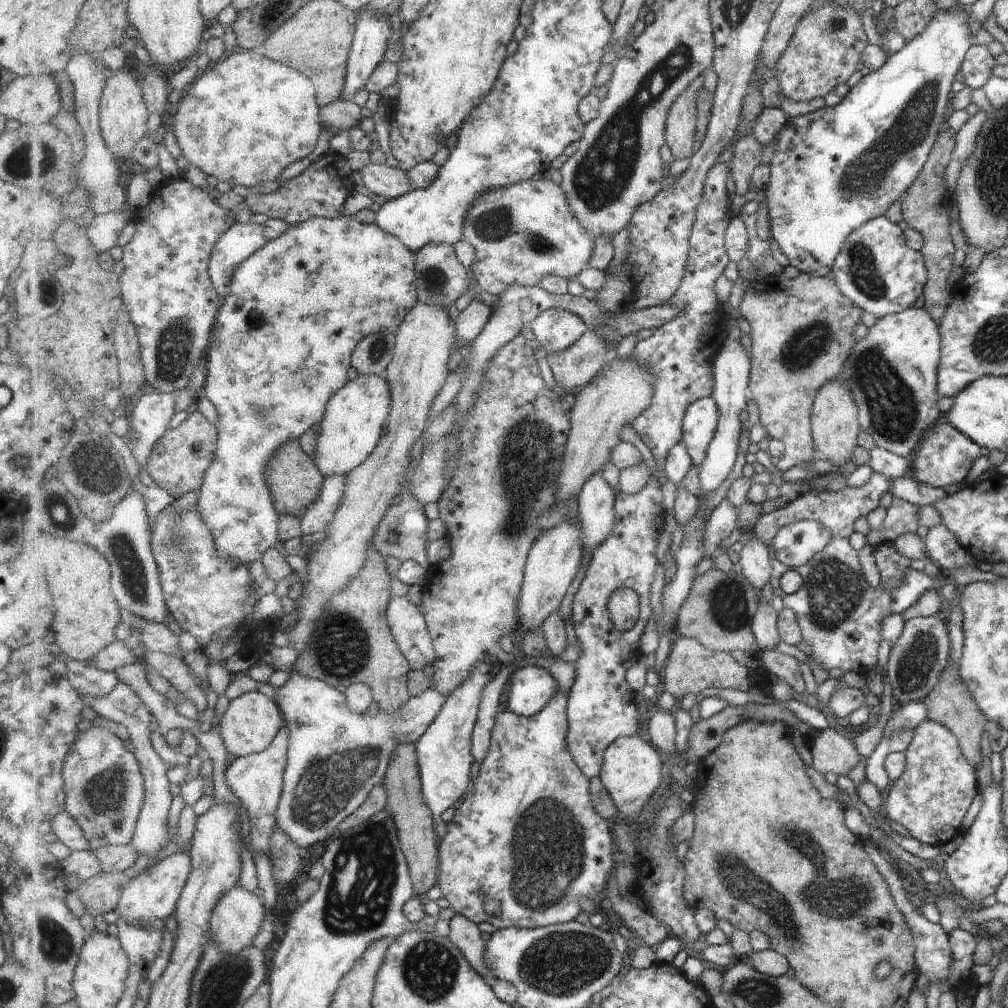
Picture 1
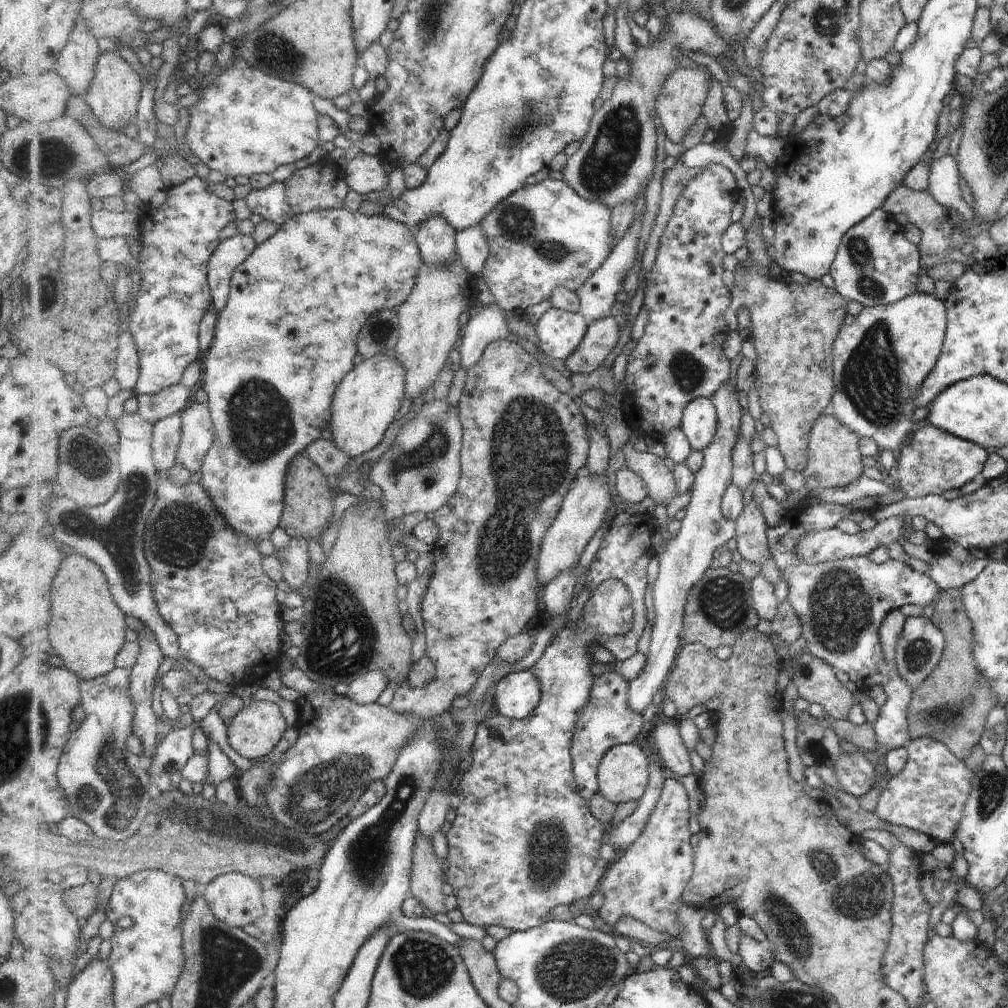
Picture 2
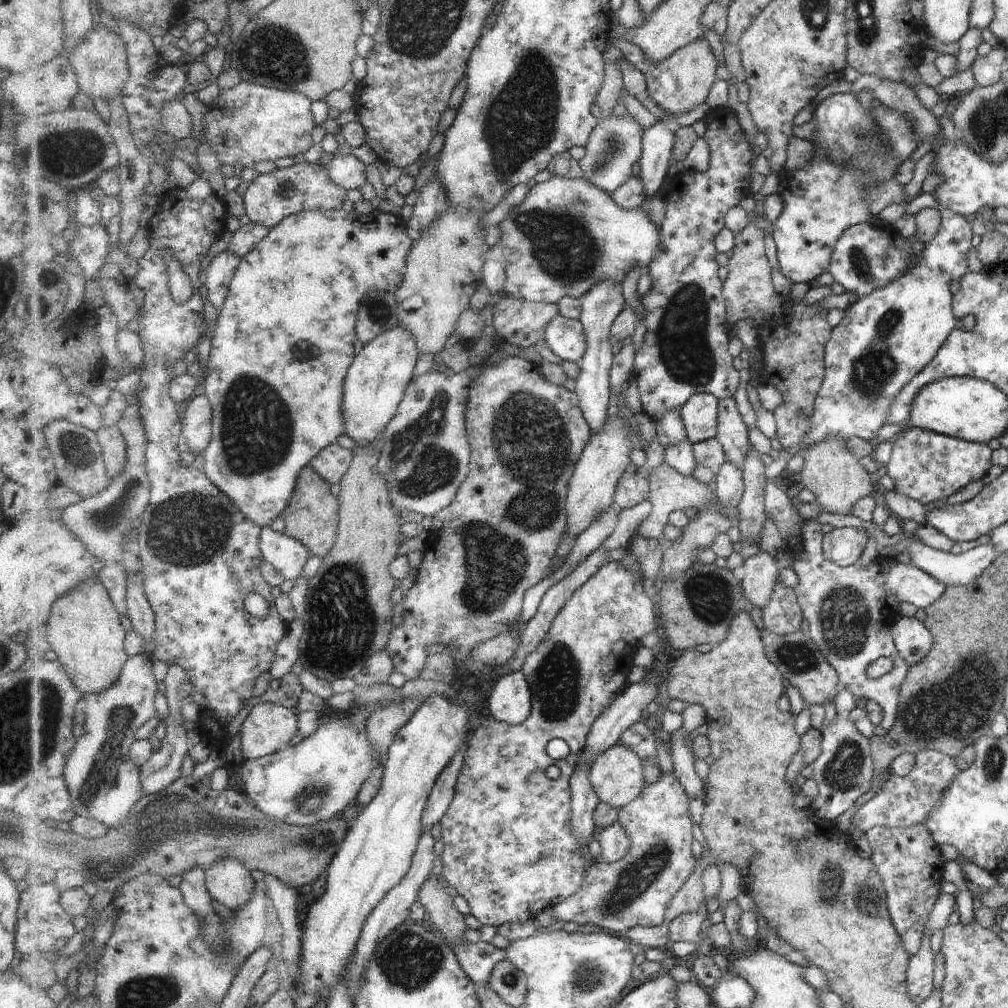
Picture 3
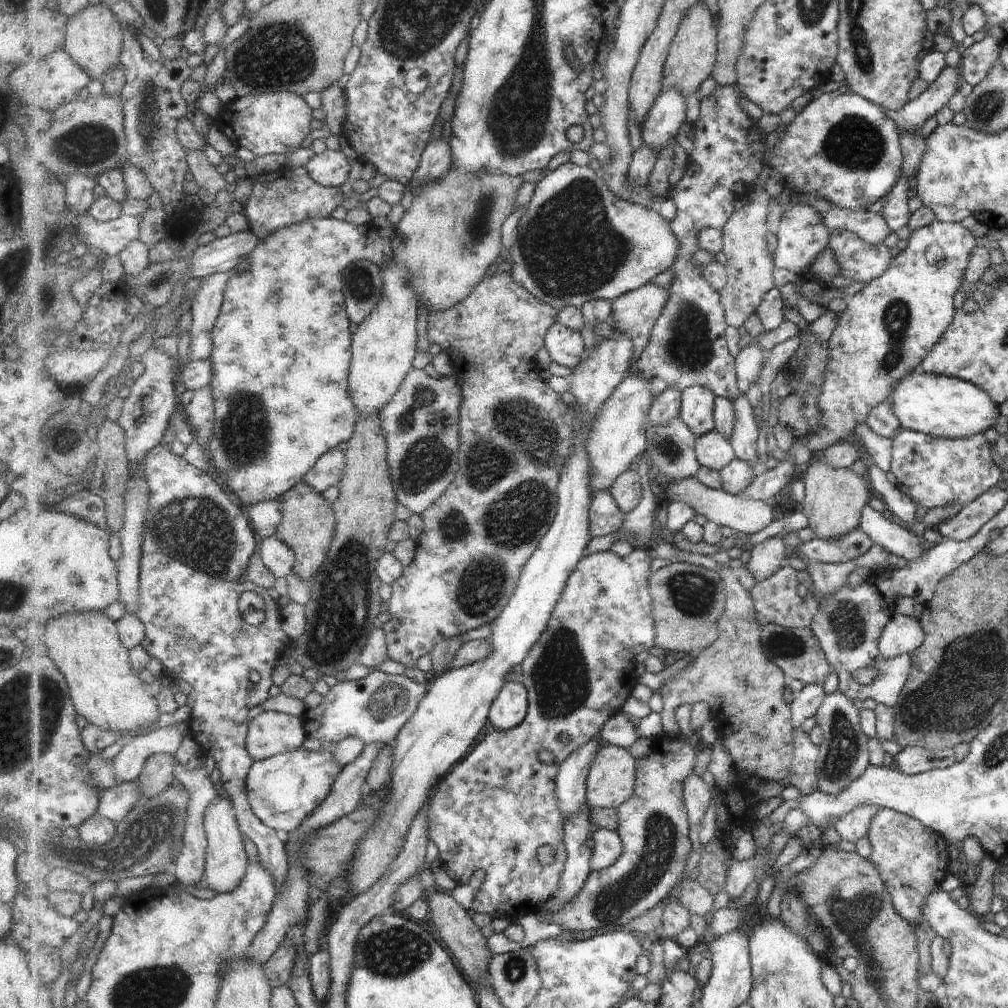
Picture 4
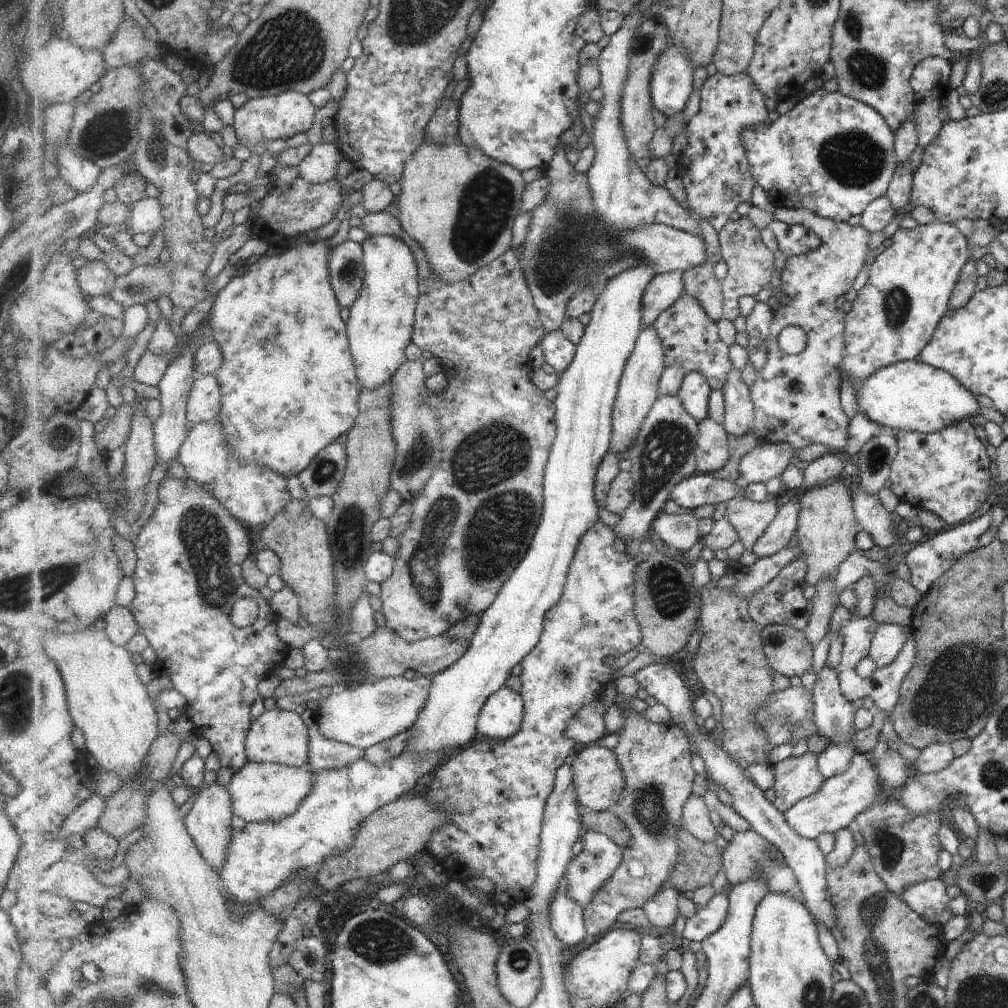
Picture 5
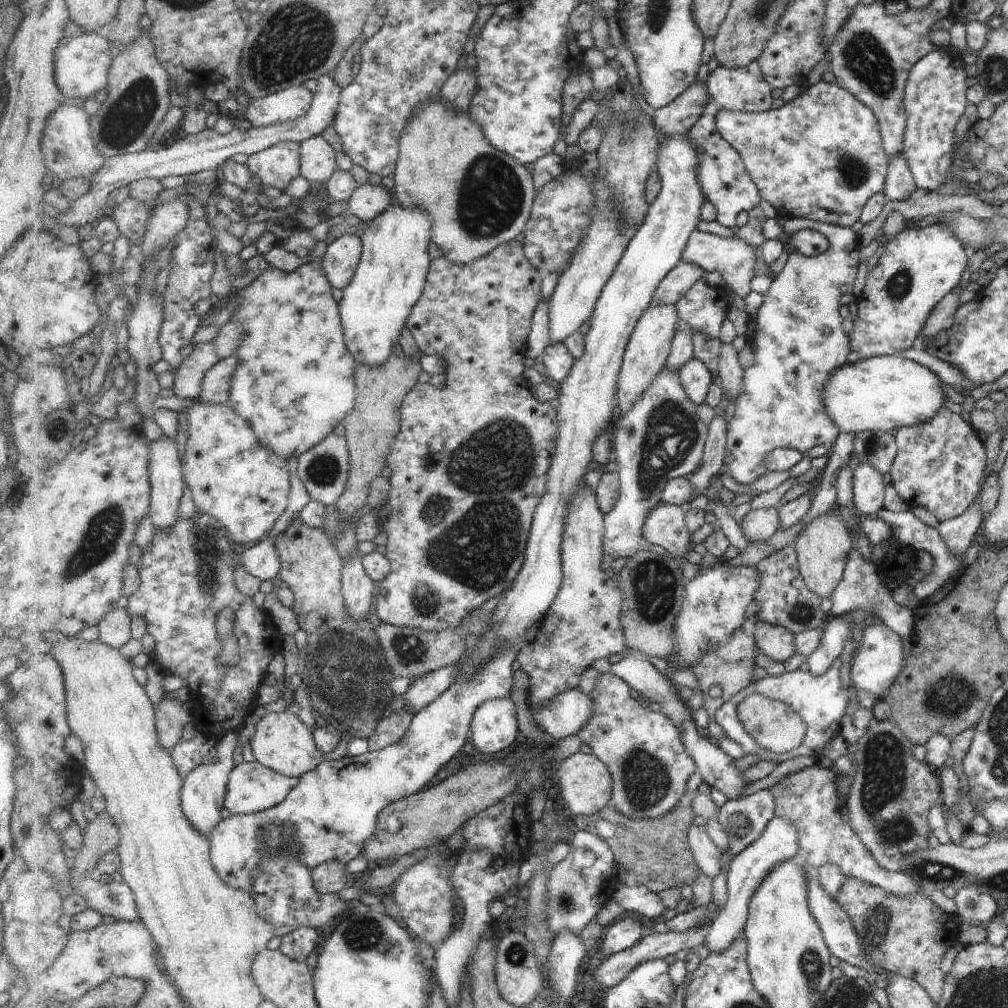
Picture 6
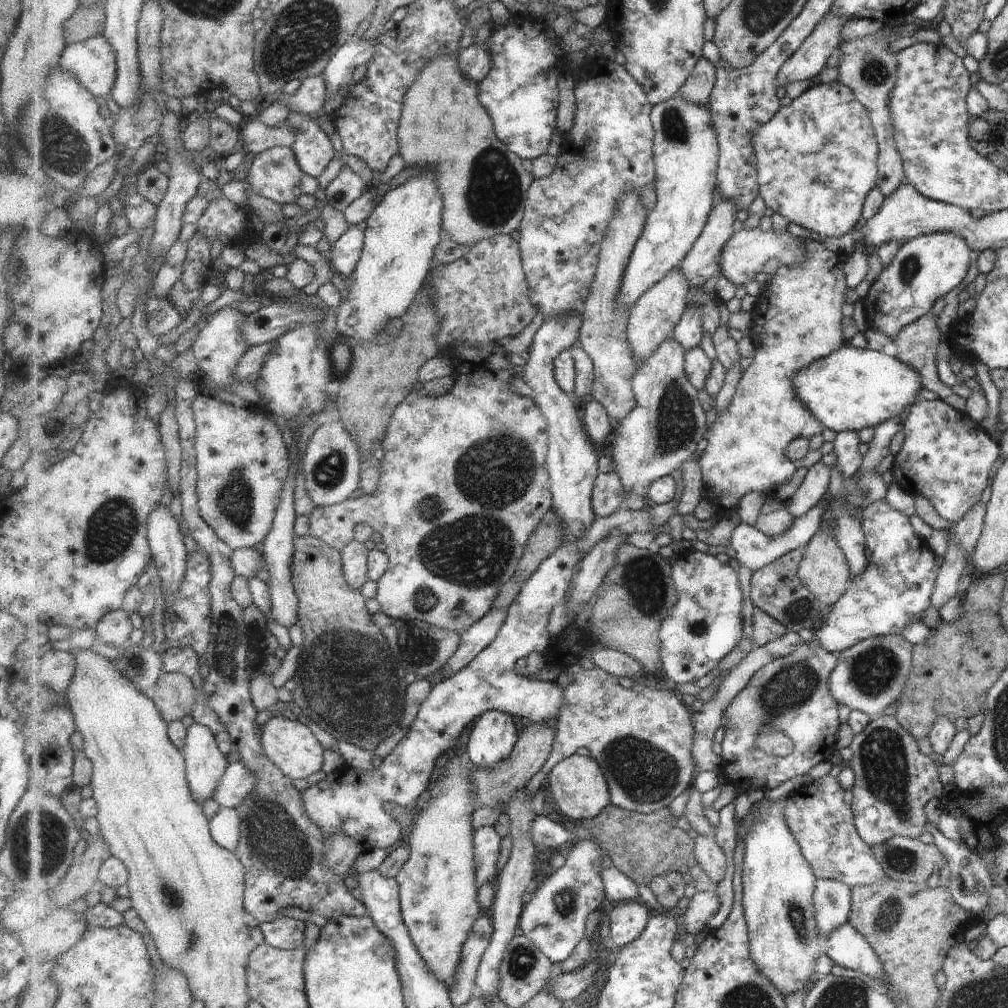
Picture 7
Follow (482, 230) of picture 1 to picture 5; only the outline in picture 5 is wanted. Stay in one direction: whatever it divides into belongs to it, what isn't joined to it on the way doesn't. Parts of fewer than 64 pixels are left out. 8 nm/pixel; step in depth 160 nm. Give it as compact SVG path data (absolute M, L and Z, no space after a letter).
M559 150L553 158L551 165L544 171L544 175L550 179L550 187L544 203L540 204L530 214L532 223L524 243L520 246L520 256L524 259L524 274L528 275L529 288L531 288L534 303L540 311L540 320L545 327L545 335L562 330L567 318L569 302L579 290L585 290L585 286L593 286L593 292L597 297L605 290L605 286L613 278L616 278L633 266L653 266L656 275L687 270L701 267L709 262L708 244L702 235L691 234L691 232L668 226L667 224L653 224L639 230L625 230L625 232L611 232L595 212L597 206L593 202L592 191L589 190L587 173L577 172L573 164L565 156L567 150Z

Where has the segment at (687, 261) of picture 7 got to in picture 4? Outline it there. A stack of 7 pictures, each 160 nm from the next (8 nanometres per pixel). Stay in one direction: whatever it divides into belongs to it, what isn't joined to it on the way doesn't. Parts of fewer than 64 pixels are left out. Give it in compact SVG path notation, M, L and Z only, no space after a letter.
M650 283L612 302L612 325L631 336L636 360L641 358L649 344L651 332L669 302L669 294L668 289Z

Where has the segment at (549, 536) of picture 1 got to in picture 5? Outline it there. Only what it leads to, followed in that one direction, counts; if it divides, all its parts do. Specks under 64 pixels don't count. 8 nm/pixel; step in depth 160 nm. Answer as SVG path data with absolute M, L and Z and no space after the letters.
M654 326L644 328L640 337L637 338L636 348L629 357L628 365L625 366L625 372L620 382L620 393L617 395L616 409L613 412L611 452L624 457L623 454L635 442L645 418L648 417L660 396L660 380L665 369L665 346L659 332L655 330Z

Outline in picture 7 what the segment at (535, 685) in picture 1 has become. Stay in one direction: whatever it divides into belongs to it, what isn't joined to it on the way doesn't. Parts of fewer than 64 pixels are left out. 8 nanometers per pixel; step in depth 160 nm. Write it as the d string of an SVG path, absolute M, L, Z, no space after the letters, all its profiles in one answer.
M499 710L478 717L470 733L467 756L481 770L497 770L512 757L519 741L513 716Z

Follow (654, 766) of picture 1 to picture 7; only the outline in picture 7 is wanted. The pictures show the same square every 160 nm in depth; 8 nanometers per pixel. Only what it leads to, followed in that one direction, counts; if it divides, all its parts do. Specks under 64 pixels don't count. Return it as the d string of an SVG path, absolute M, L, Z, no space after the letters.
M573 754L561 760L547 777L547 784L560 812L573 822L596 818L612 803L612 795L599 763L591 756Z

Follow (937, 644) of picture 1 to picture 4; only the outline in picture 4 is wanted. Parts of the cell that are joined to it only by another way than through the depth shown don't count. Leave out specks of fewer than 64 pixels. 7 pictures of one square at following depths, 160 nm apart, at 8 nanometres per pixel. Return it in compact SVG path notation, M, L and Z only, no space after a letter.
M894 613L885 624L884 634L880 635L879 652L885 659L910 655L921 645L921 640L923 632L917 619Z

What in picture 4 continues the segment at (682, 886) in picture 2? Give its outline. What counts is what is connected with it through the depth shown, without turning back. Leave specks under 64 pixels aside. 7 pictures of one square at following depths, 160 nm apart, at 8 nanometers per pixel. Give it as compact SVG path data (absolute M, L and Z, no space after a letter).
M662 733L661 738L652 739L650 753L637 760L636 791L629 801L618 807L618 834L624 846L620 860L605 870L591 872L585 888L573 902L561 906L555 914L549 912L547 918L538 916L538 920L546 924L558 924L562 928L576 931L603 930L616 926L626 926L633 922L633 918L640 918L649 914L653 908L659 907L667 896L687 878L687 862L689 856L695 852L694 831L690 826L688 811L684 802L684 784L695 770L698 747L692 741L683 737L678 738Z

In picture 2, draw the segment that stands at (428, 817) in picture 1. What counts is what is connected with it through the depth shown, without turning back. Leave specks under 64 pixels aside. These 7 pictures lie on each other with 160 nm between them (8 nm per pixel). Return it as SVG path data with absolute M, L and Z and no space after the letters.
M421 828L419 830L419 836L416 838L415 849L412 850L413 859L413 870L412 870L412 889L410 890L410 896L420 900L429 915L435 915L437 913L444 913L445 910L445 895L443 895L443 882L447 880L445 874L445 860L440 859L437 854L435 854L435 848L431 843L431 839L421 833Z

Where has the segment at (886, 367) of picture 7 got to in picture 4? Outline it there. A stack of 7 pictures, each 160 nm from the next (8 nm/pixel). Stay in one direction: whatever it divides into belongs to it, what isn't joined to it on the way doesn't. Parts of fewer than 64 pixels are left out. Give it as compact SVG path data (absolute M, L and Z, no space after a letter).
M914 369L893 384L886 399L889 410L897 418L900 429L908 429L931 437L966 438L993 427L998 406L987 394L969 382L944 375L928 374Z

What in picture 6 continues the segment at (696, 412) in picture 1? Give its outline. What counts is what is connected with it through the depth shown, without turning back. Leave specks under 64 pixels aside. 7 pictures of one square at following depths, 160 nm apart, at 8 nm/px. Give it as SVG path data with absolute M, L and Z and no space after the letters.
M699 358L689 360L681 370L681 382L684 383L688 396L697 407L706 403L711 384L714 384L712 373Z

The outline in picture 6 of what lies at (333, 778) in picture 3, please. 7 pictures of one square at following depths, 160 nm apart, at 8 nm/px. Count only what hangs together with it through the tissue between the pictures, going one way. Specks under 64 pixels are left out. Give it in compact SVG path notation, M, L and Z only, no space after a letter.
M256 760L242 761L231 772L225 807L232 815L256 814L273 809L289 797L289 794L296 789L299 782L299 777L280 774L263 766Z

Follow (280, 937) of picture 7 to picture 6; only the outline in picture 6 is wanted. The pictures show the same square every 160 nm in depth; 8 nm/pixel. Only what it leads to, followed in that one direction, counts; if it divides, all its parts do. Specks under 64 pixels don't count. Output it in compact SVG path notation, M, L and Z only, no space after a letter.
M298 926L281 938L278 949L282 954L297 962L305 962L315 950L319 952L321 949L319 948L319 935L318 930Z

